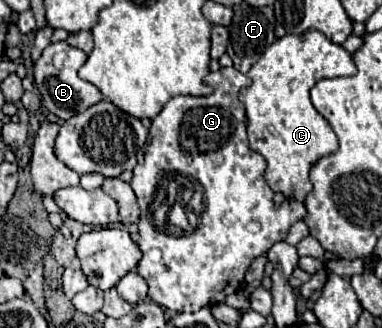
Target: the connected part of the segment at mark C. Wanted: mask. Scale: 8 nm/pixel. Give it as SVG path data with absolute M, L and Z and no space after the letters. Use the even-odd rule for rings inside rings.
M316 29L276 39L252 65L248 71L252 85L240 91L240 101L246 107L250 147L268 161L264 177L274 191L296 201L306 199L310 193L310 167L320 157L338 149L338 137L328 121L314 109L308 91L320 79L348 77L354 73L356 65L352 55Z

